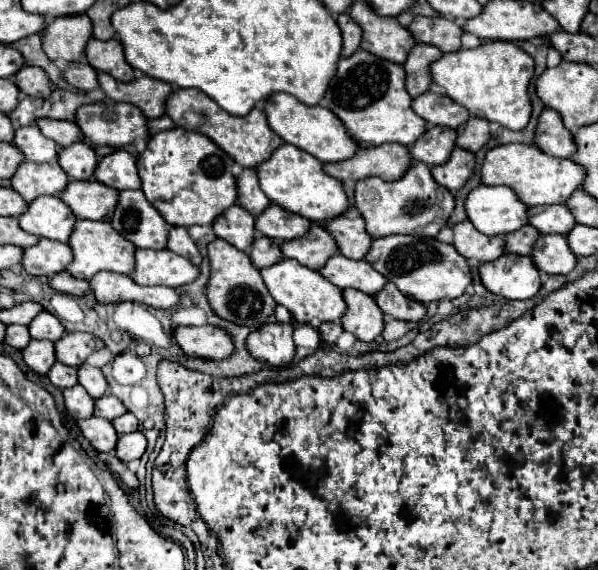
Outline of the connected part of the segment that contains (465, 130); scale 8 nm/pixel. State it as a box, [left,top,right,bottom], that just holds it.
[457,116,491,152]

